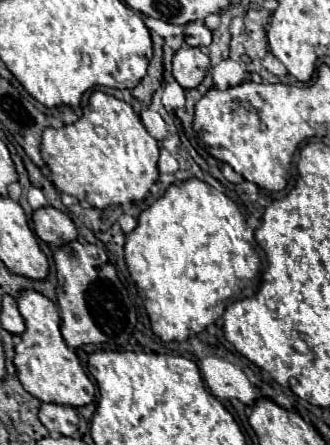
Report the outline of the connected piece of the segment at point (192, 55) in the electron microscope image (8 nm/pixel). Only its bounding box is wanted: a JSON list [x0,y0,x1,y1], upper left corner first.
[173,46,209,88]

